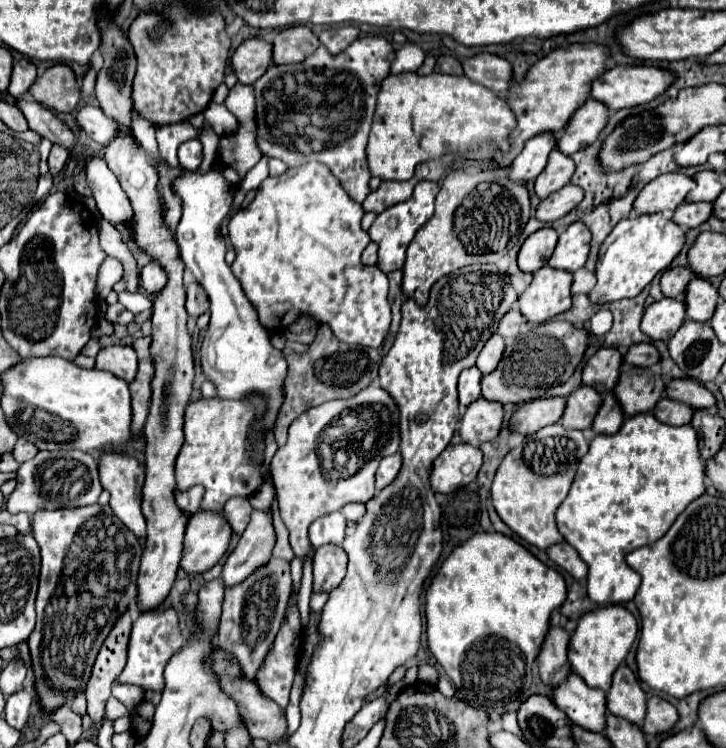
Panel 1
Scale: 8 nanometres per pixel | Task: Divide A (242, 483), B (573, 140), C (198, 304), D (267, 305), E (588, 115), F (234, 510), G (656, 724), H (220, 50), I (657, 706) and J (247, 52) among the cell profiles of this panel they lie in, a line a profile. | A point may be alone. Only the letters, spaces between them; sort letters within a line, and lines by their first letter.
A
B E
C
D
F
G I
H
J

